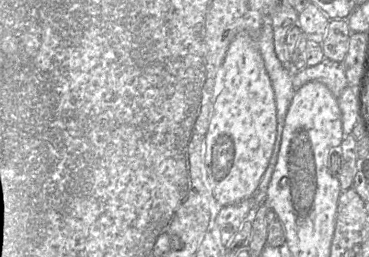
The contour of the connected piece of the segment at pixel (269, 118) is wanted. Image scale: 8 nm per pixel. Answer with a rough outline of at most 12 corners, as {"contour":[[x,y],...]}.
{"contour":[[238,34],[205,140],[221,207],[256,192],[277,134],[255,41]]}

